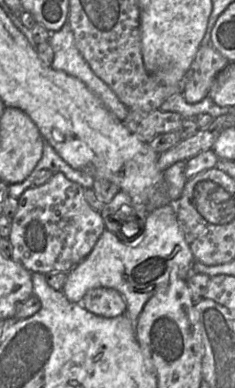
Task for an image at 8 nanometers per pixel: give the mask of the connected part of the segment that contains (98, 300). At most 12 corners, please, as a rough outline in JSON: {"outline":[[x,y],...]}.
{"outline":[[111,288],[87,291],[80,304],[114,318],[126,313],[124,296]]}

